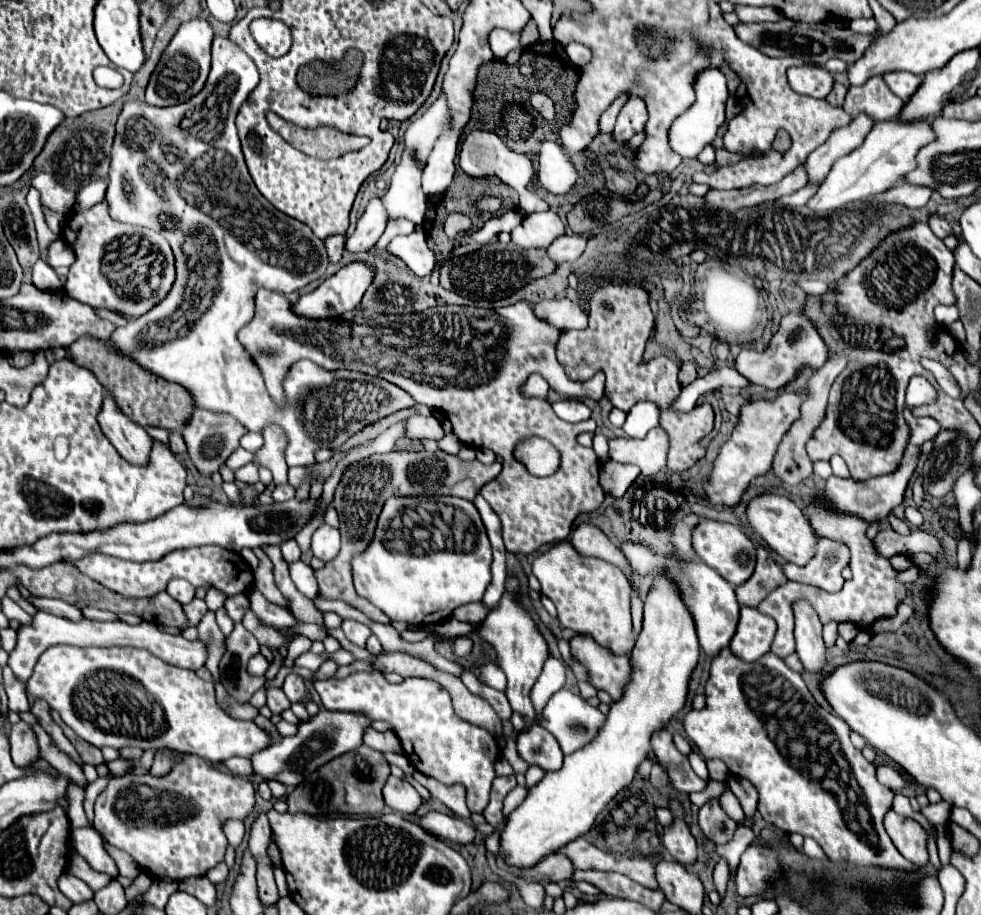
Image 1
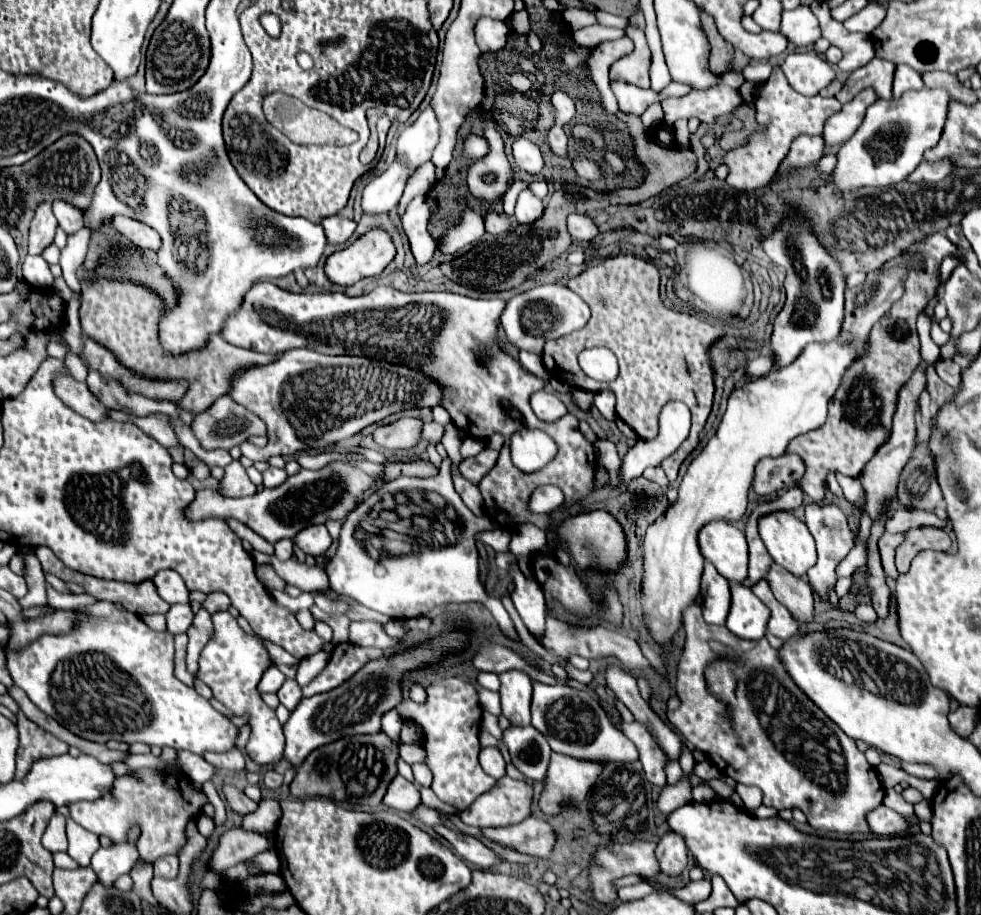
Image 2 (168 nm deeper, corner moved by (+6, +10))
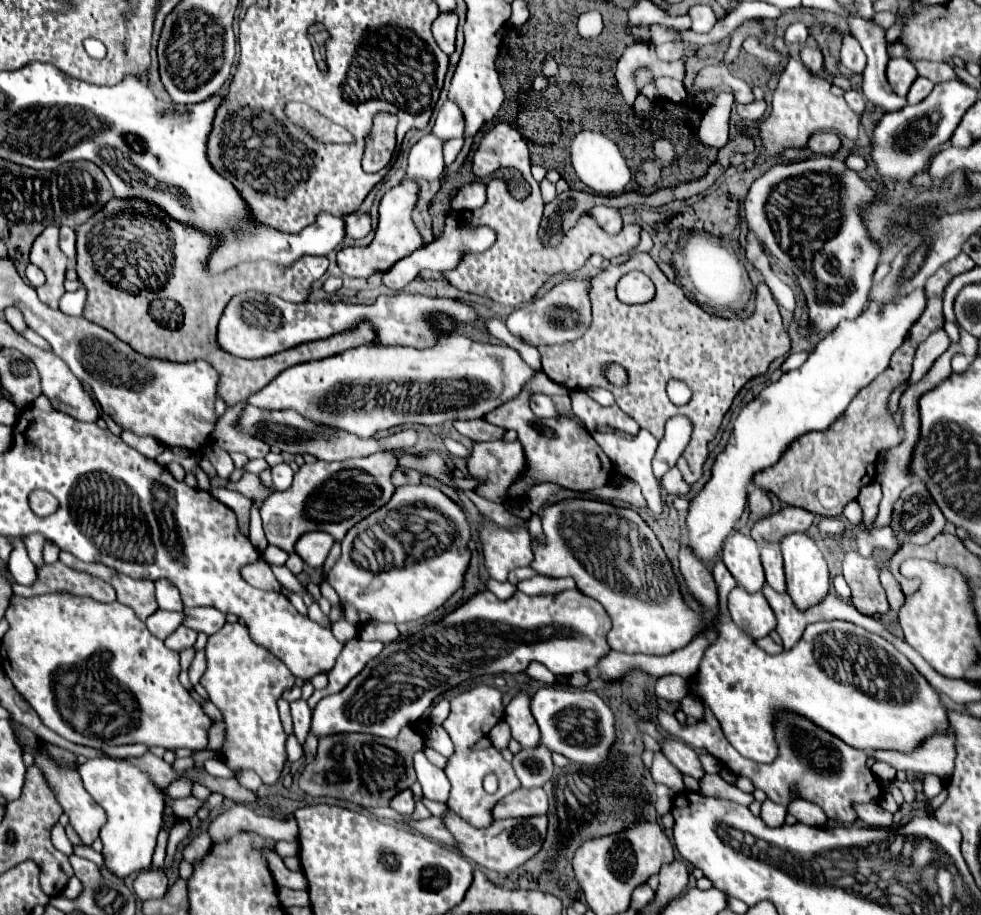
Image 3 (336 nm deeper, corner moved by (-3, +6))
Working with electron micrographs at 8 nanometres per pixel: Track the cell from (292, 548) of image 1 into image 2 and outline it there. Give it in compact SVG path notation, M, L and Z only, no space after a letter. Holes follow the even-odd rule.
M279 540L275 544L275 556L279 560L289 560L293 558L293 542L291 540Z

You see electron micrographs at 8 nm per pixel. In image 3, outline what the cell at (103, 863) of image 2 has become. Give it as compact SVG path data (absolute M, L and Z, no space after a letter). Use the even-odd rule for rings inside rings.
M88 760L78 766L78 774L88 794L108 814L108 822L101 828L99 834L103 844L104 866L118 878L126 878L132 872L142 872L150 868L164 810L160 790L150 782L150 778L144 772L136 770L136 766L124 760Z

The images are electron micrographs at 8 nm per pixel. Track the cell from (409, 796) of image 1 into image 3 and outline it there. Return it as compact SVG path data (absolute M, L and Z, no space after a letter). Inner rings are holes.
M402 790L402 792L398 792L398 794L392 798L390 806L392 806L396 812L400 812L400 814L412 814L412 812L414 812L414 794L412 794L412 790Z

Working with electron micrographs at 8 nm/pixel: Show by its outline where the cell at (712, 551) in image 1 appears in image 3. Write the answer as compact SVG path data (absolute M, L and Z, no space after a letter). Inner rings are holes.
M730 534L722 546L722 562L744 590L758 592L764 586L760 548L750 536Z

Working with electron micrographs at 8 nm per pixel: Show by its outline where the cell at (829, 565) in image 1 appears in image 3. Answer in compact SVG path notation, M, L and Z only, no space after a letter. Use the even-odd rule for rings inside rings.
M822 518L820 524L818 524L818 528L820 528L822 534L836 536L836 534L842 534L844 532L846 524L840 518Z

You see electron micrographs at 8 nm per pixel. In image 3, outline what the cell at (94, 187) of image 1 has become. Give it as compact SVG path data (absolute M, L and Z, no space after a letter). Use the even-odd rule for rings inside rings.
M60 226L60 248L70 260L76 260L76 232L74 232L74 228Z

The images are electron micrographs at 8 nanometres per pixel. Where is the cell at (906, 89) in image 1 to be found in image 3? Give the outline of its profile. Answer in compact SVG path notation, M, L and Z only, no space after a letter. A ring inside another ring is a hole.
M918 76L918 78L916 78L916 82L910 86L910 92L908 92L908 96L906 96L908 104L916 104L916 102L924 100L924 98L930 94L932 86L934 86L934 84L932 84L928 78L922 78L922 76Z

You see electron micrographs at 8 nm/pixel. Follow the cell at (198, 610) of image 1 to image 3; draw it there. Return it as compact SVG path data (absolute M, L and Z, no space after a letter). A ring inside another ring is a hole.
M178 626L168 638L166 638L166 646L168 648L172 648L172 650L178 650L178 652L182 652L184 648L188 648L188 646L192 646L196 642L196 630L192 630L192 628L188 628L188 626Z

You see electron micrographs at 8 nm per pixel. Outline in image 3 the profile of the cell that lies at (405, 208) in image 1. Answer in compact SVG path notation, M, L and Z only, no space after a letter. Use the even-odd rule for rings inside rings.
M446 102L436 116L432 134L438 138L460 138L462 132L464 132L464 120L462 120L460 110L456 110L452 102Z

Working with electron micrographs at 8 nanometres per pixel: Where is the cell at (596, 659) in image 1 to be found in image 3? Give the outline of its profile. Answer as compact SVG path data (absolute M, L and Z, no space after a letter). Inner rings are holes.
M664 738L660 742L662 746L662 754L686 776L692 776L696 780L700 780L704 776L704 768L698 760L698 754L694 752L694 748L690 748L688 744L680 742L680 740L672 740L672 738Z

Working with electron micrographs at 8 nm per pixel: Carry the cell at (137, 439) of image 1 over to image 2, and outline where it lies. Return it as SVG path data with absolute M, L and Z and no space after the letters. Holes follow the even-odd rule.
M59 374L59 378L55 378L55 382L53 382L53 390L63 400L63 404L67 404L77 414L81 414L93 422L105 420L107 408L99 402L99 398L95 398L89 392L85 382L77 382L69 376Z

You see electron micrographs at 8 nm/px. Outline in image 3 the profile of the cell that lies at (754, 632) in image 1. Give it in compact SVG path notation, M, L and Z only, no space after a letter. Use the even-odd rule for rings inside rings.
M736 586L728 596L728 610L732 622L754 640L768 636L776 628L776 616L762 592L750 594Z

